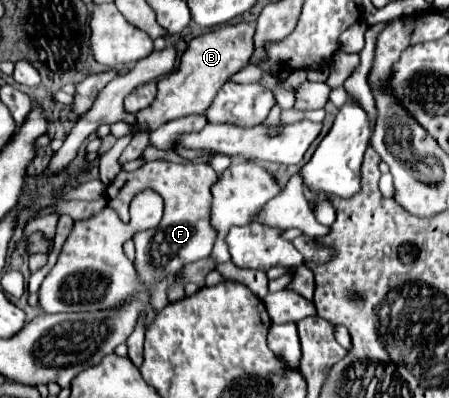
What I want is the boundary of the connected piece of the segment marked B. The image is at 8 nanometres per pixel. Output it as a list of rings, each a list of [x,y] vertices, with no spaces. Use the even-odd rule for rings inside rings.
[[[239,22],[231,28],[225,26],[223,30],[213,30],[193,38],[183,52],[177,70],[157,82],[157,98],[151,102],[151,106],[137,112],[139,126],[147,126],[149,132],[153,132],[167,120],[175,120],[189,114],[205,114],[217,90],[235,72],[249,64],[249,58],[253,56],[253,34],[253,26],[249,26],[247,22]]]

